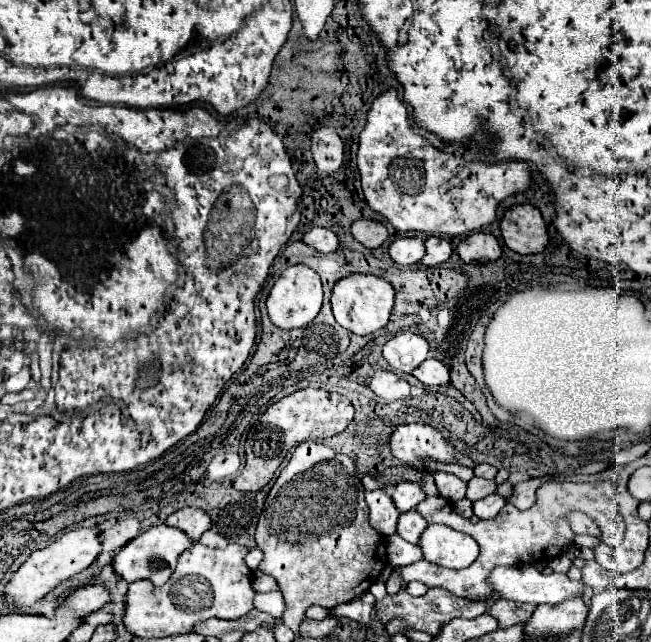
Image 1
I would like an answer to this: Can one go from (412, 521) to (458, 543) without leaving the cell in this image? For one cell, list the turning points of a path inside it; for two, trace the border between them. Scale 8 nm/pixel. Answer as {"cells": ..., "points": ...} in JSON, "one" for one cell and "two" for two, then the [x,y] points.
{"cells":"two","points":[[419,545],[420,536],[422,535],[422,532],[424,532],[424,530],[428,527],[428,524]]}

